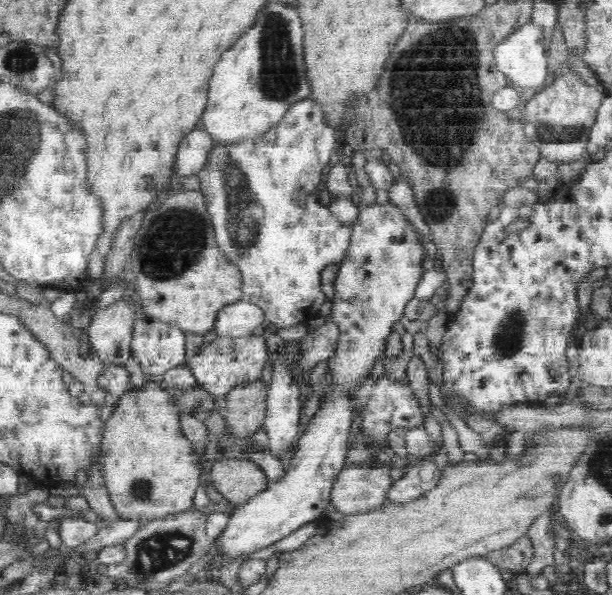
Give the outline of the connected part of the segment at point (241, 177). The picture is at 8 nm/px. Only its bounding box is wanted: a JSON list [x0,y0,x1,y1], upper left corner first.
[196,100,351,328]

